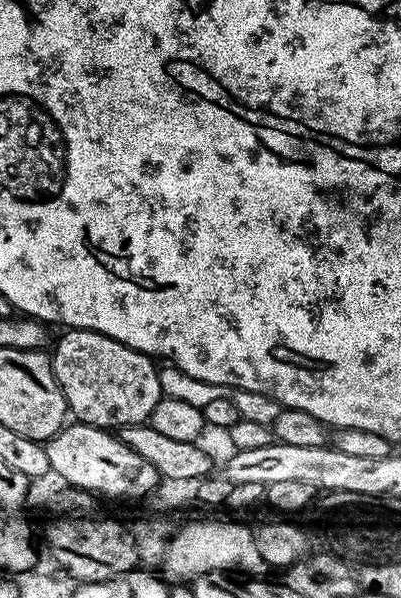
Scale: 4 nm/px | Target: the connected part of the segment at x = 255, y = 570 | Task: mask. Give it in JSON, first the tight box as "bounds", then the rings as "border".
{"bounds":[164,518,268,580],"border":[[[210,518],[207,522],[192,522],[180,531],[174,539],[169,539],[164,551],[165,573],[171,579],[190,580],[197,574],[209,576],[215,570],[233,570],[245,572],[251,576],[262,576],[268,570],[266,552],[263,543],[242,522],[221,522]]]}

